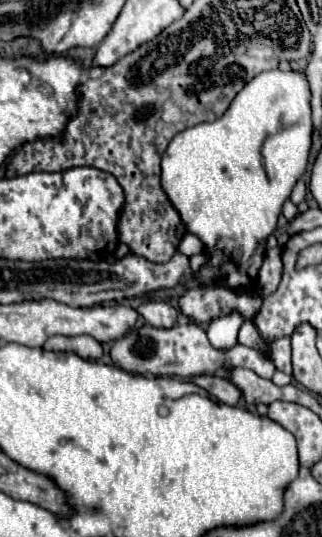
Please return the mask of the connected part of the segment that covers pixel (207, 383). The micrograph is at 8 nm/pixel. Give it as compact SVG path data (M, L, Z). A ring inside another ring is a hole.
M195 376L191 378L191 382L199 388L203 388L207 394L211 394L213 398L217 398L219 402L227 404L227 406L235 406L239 404L239 390L227 380L227 378L217 378L217 376Z

